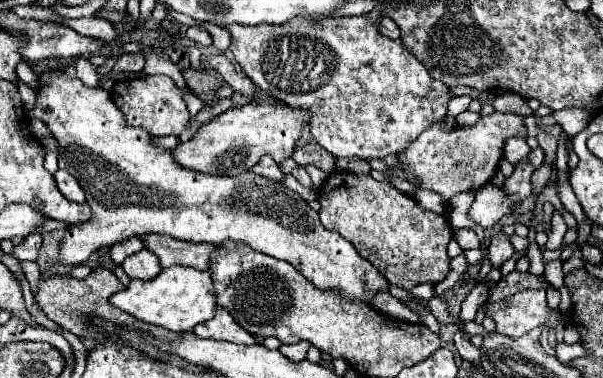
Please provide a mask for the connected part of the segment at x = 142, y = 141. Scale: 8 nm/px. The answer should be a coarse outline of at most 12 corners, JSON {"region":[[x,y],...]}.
{"region":[[40,79],[32,117],[84,187],[62,265],[162,233],[234,239],[318,289],[388,281],[284,181],[192,173],[102,87]]}

